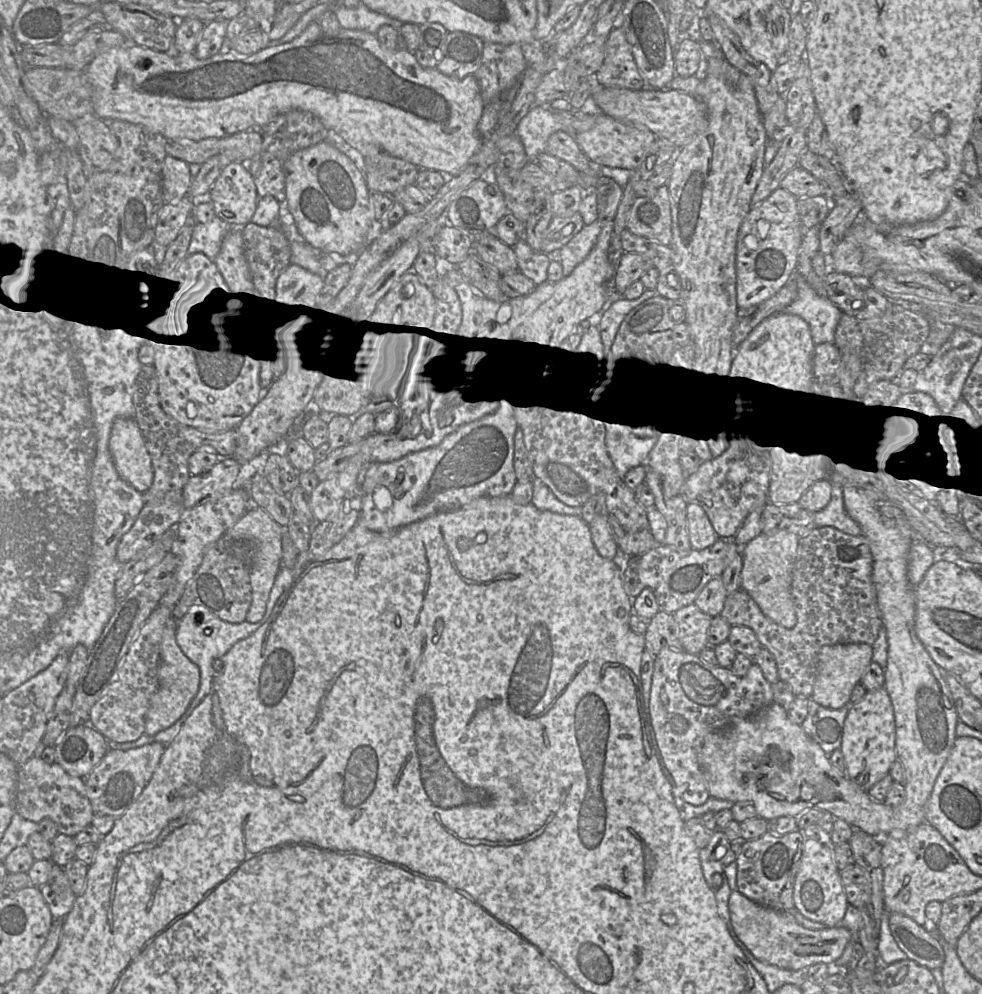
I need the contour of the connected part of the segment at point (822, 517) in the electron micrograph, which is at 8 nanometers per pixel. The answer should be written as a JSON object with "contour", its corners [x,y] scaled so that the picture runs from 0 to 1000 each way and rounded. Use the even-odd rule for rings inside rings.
{"contour":[[[855,483],[848,486],[846,503],[839,512],[830,516],[830,525],[833,530],[849,529],[858,535],[874,539],[877,537],[877,531],[860,513],[858,490]]]}

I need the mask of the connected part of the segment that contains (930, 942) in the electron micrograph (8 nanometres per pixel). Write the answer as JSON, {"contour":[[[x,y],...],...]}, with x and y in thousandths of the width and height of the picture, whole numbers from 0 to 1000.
{"contour":[[[918,919],[905,920],[906,937],[925,965],[947,976],[959,973],[962,960],[954,943],[929,924]]]}

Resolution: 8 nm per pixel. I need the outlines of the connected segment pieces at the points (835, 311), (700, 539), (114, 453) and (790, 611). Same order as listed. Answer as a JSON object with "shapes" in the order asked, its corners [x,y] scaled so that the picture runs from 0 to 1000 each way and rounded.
{"shapes":[[[[810,271],[813,296],[797,315],[818,320],[825,329],[829,345],[849,345],[850,333],[858,313],[843,299],[834,297]]],[[[700,506],[700,526],[706,553],[718,552],[733,542],[718,513],[711,507]]],[[[136,421],[117,422],[111,441],[111,454],[124,482],[145,496],[154,490],[157,480],[155,464]]],[[[796,532],[787,537],[775,537],[755,551],[755,593],[782,622],[800,632],[809,631],[812,626],[805,603],[805,586],[814,543],[811,536]]]]}

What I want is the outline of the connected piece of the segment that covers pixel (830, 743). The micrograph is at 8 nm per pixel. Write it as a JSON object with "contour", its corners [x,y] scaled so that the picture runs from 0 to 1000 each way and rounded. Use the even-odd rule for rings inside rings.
{"contour":[[[826,703],[822,706],[823,718],[816,732],[842,760],[855,754],[859,726],[869,707],[865,705],[855,713],[844,713]]]}

